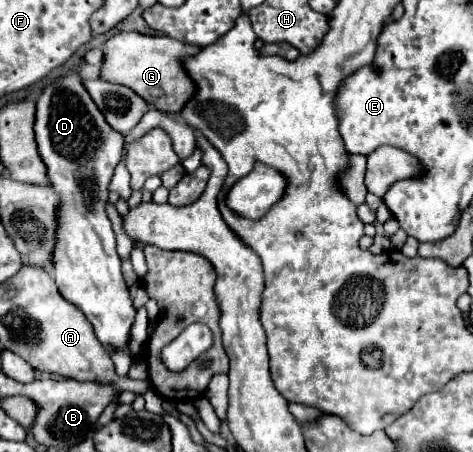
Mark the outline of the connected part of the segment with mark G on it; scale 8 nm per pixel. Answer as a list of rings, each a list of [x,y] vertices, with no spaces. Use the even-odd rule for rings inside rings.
[[[118,31],[104,43],[104,61],[100,77],[138,93],[146,103],[164,113],[178,113],[194,93],[194,83],[182,67],[182,59],[198,53],[194,45],[182,45],[166,35],[142,35],[136,31]]]

